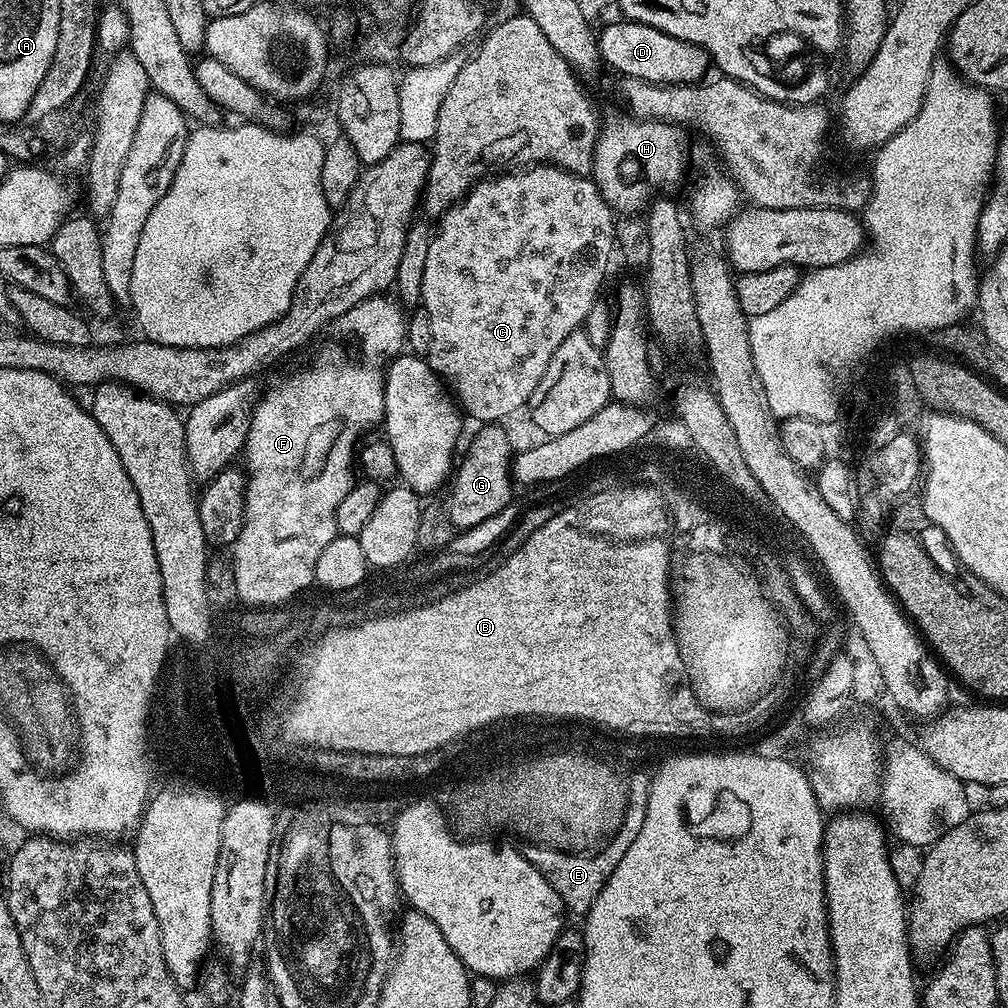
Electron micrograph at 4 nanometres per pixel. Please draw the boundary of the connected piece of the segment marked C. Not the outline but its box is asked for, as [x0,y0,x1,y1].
[420,164,614,422]

